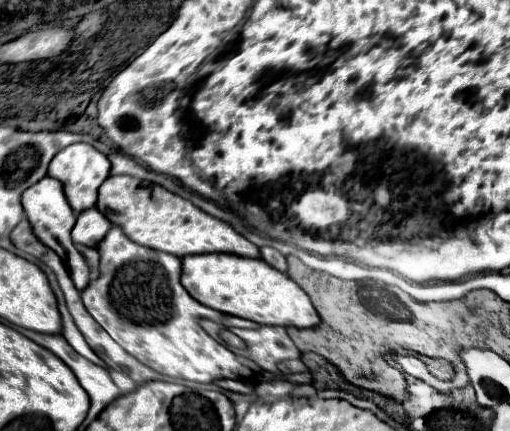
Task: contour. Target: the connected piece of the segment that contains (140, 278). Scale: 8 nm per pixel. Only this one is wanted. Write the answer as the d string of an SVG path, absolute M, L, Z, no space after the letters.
M111 225L103 243L97 245L101 255L99 277L81 291L81 299L91 317L135 359L143 365L177 379L213 383L219 379L241 381L255 373L255 365L239 359L227 347L217 343L199 325L199 319L211 319L225 327L259 327L253 321L219 313L195 301L179 283L181 259L171 253L159 253L129 241L129 237Z

